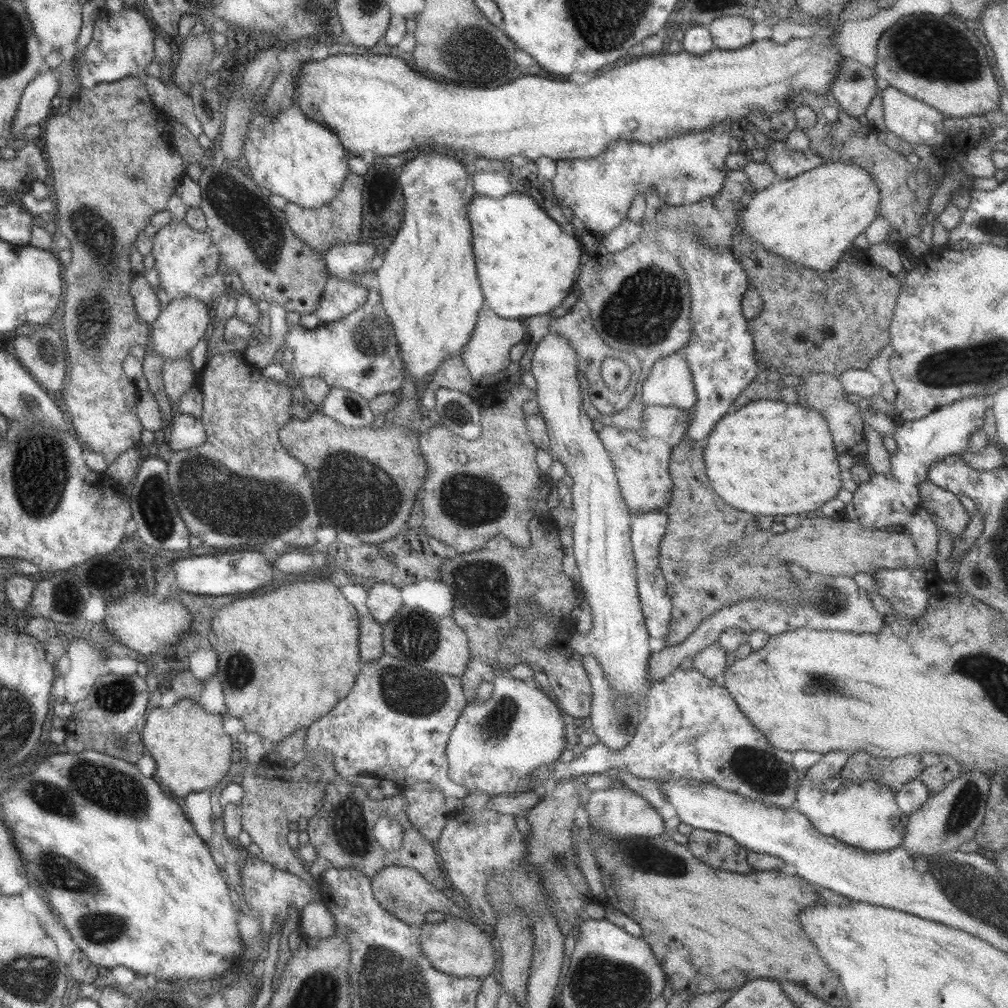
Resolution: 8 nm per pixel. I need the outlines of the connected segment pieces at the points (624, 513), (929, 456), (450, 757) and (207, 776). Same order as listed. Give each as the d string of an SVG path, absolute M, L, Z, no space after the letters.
M548 332L539 340L535 350L529 372L536 383L536 403L538 412L543 416L550 438L548 450L555 460L561 462L566 474L572 478L570 493L572 494L572 552L579 571L580 590L586 598L589 612L592 616L592 627L585 633L579 634L579 639L569 642L569 646L580 655L591 655L599 661L602 673L606 674L610 687L626 697L635 697L641 702L640 690L648 678L648 658L651 652L647 646L648 632L644 623L638 590L636 589L636 562L632 555L630 541L630 517L627 505L620 493L617 477L613 471L608 452L593 429L591 419L581 402L579 394L577 358L575 350L569 348L567 340L555 332Z
M986 397L963 399L919 419L897 424L892 434L896 449L889 458L891 470L885 474L874 473L867 482L857 485L850 503L844 506L845 518L853 518L855 524L871 529L906 524L920 503L918 486L927 480L931 465L947 456L961 455L973 432L982 428L986 413L983 401Z
M508 674L490 676L494 687L491 696L485 702L467 703L459 713L454 727L451 729L446 747L446 770L449 780L463 786L466 795L479 790L487 797L497 795L513 795L524 792L528 788L525 783L528 774L540 766L553 766L558 762L563 742L566 742L564 724L567 720L560 708L544 693L542 688L533 683L513 679Z
M188 698L177 701L169 709L154 707L146 715L142 743L154 758L155 776L174 799L185 799L191 792L211 790L233 764L231 739L223 731L219 716L203 710Z

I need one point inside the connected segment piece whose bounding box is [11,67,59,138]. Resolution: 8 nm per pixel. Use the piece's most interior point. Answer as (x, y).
(35, 101)

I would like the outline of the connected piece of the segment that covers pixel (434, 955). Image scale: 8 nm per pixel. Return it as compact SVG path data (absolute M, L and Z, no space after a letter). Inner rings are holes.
M445 915L441 922L416 927L420 951L430 962L430 965L457 978L484 979L493 972L495 955L491 946L492 933L478 923L472 923L468 918Z

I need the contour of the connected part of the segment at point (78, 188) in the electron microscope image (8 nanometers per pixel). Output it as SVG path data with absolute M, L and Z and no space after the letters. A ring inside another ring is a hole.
M129 75L115 82L95 83L92 88L80 87L70 99L69 109L65 113L51 114L46 120L39 140L50 170L48 186L51 198L56 202L56 235L65 236L69 240L69 249L71 252L69 265L64 266L62 269L63 322L61 327L63 327L63 342L66 350L67 379L65 380L64 389L59 396L64 406L66 406L66 416L68 418L71 416L71 420L68 421L76 438L84 447L97 452L97 454L101 454L107 466L121 452L125 452L125 450L135 446L134 444L139 439L139 432L141 432L142 428L136 413L139 391L135 387L135 384L130 379L127 379L127 376L121 369L123 360L130 354L133 344L147 348L150 332L150 325L139 320L139 316L137 316L134 309L134 299L128 291L129 281L136 276L135 273L130 271L128 246L131 243L137 245L137 236L139 236L141 231L150 231L149 218L156 212L167 208L167 200L174 194L178 180L185 176L185 167L181 161L181 157L175 151L174 147L172 147L170 136L163 132L163 126L167 122L169 122L168 112L164 108L158 109L151 102L145 83L141 77Z

